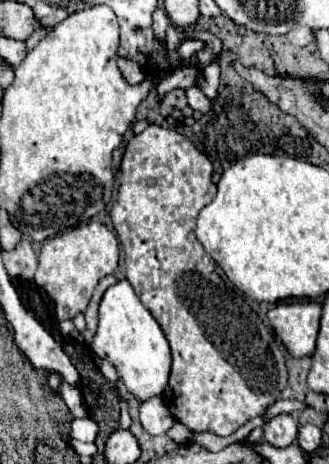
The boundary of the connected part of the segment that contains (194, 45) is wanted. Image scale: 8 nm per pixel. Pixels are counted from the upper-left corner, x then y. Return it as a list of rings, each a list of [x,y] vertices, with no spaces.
[[[185,40],[185,42],[179,46],[179,54],[181,54],[181,58],[183,58],[183,66],[197,66],[197,64],[191,62],[191,56],[193,56],[195,52],[203,50],[203,48],[205,48],[205,44],[199,42],[199,40]]]

